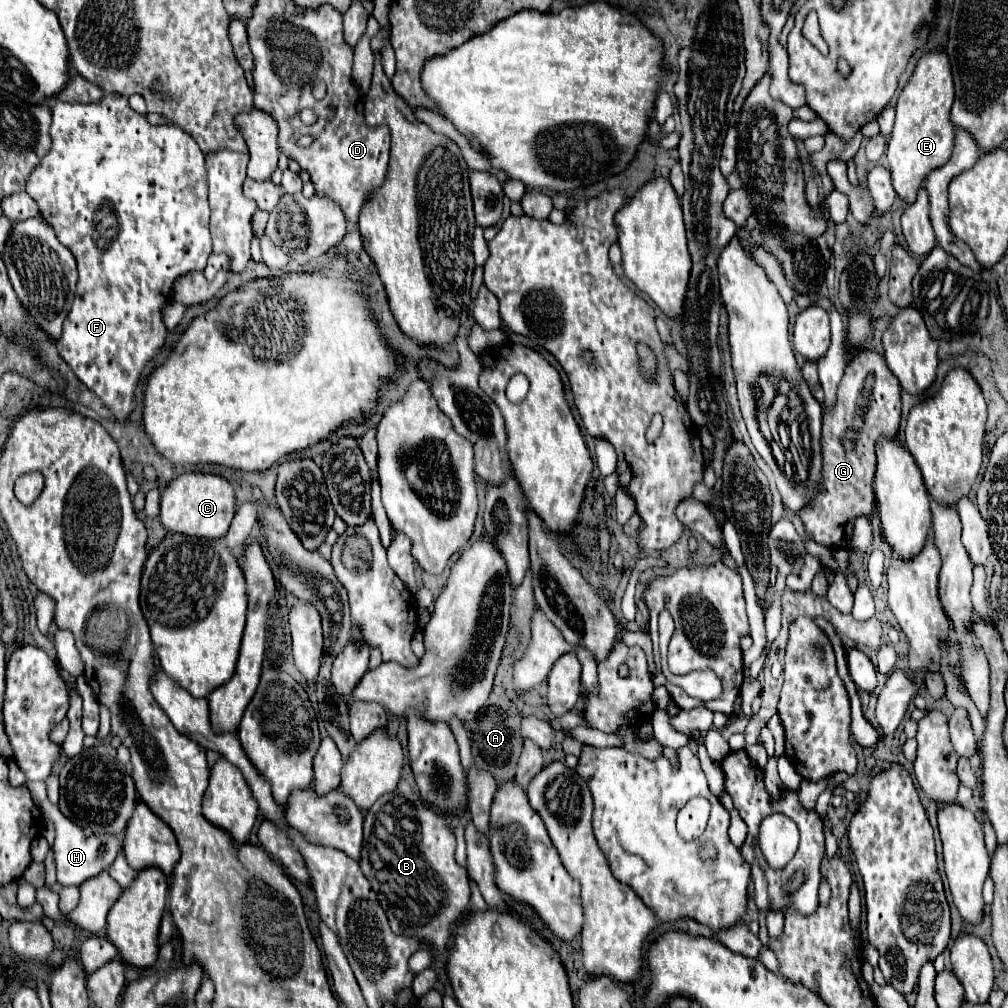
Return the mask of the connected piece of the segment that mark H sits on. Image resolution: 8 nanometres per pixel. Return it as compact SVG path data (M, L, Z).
M10 762L10 780L14 786L26 784L33 802L38 805L42 815L56 824L56 842L54 842L54 856L56 856L56 870L58 870L58 882L62 886L80 886L92 876L98 876L102 870L108 870L116 856L122 852L122 834L94 834L94 836L84 836L82 828L78 828L70 818L62 816L58 806L50 804L46 796L46 784L34 784L34 780L28 780L24 772Z

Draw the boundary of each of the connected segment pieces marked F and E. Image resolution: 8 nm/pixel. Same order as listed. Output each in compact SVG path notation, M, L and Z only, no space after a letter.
M108 94L102 102L98 104L70 104L70 102L56 102L52 106L52 126L50 126L50 138L52 146L48 154L40 160L40 164L30 172L26 180L26 194L38 204L42 218L54 228L56 238L74 254L78 262L78 286L76 286L76 298L72 302L72 308L64 320L62 326L62 336L56 342L56 350L60 358L72 368L72 372L78 376L78 380L94 392L108 408L110 412L122 422L126 420L134 406L136 406L136 386L140 380L140 374L144 366L154 360L160 350L164 348L166 342L166 324L162 316L162 308L170 298L172 284L176 278L190 270L204 270L206 260L212 252L212 240L210 240L210 230L208 230L208 220L210 220L210 206L206 200L206 168L204 168L204 154L194 142L194 138L186 136L178 126L152 126L148 124L146 116L136 114L128 106L128 98L118 96L118 94Z
M944 52L924 54L918 60L908 84L902 88L898 96L894 130L886 152L892 174L892 186L898 198L902 198L908 204L916 200L918 188L922 186L924 178L938 166L946 164L952 154L954 134L956 134L948 118L952 102L954 102L954 84L946 54Z

